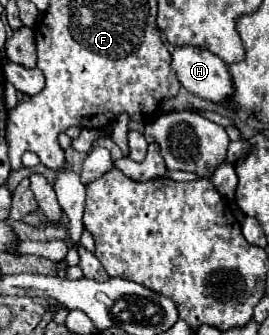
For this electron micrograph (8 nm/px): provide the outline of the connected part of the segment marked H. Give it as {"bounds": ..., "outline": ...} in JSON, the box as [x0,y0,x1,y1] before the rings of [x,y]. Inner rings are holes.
{"bounds":[171,45,233,105],"outline":[[[183,45],[171,53],[171,69],[179,83],[193,95],[227,105],[233,93],[227,63],[203,47]]]}

